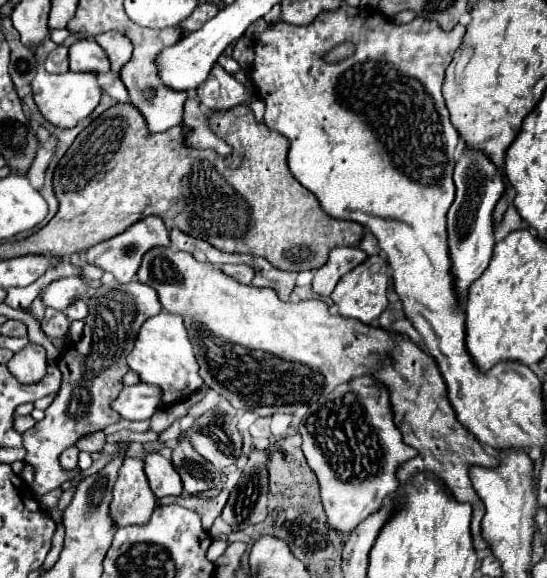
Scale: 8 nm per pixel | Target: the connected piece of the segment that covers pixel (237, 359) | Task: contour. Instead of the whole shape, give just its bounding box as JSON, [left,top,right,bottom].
[137,246,497,550]

